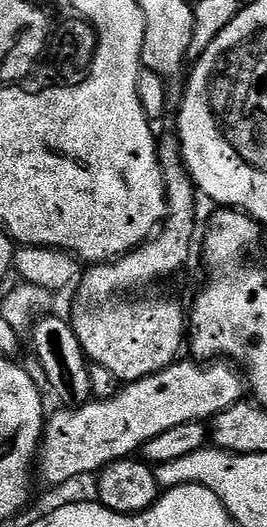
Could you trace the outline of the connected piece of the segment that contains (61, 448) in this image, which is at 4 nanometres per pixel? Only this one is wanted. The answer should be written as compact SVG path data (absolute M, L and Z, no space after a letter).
M183 358L170 364L168 368L162 368L157 374L132 380L120 388L123 389L119 393L116 391L106 398L95 398L78 406L63 406L58 409L60 412L55 412L52 416L50 413L37 453L38 479L40 476L47 484L67 484L78 476L89 475L90 472L98 474L114 460L134 457L143 445L157 438L157 434L173 430L173 426L181 426L185 422L194 420L210 421L211 417L229 410L229 406L238 404L244 399L245 376L234 363L223 358L210 362L196 362L191 358Z

